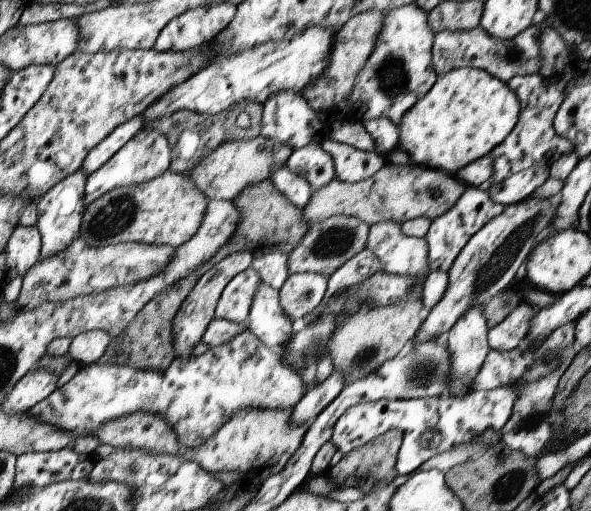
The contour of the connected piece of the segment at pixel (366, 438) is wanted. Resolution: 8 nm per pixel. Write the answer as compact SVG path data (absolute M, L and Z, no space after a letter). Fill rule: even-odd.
M537 361L531 369L527 369L519 379L501 385L491 391L473 390L463 397L441 395L419 399L377 400L361 402L348 409L335 423L332 431L332 442L342 453L349 454L354 449L365 446L373 437L379 436L393 428L401 429L404 438L398 451L396 471L398 475L410 476L431 457L448 451L452 447L465 443L475 443L487 430L493 429L501 433L503 426L509 421L515 399L519 391L533 381L543 379L555 369L557 361Z

